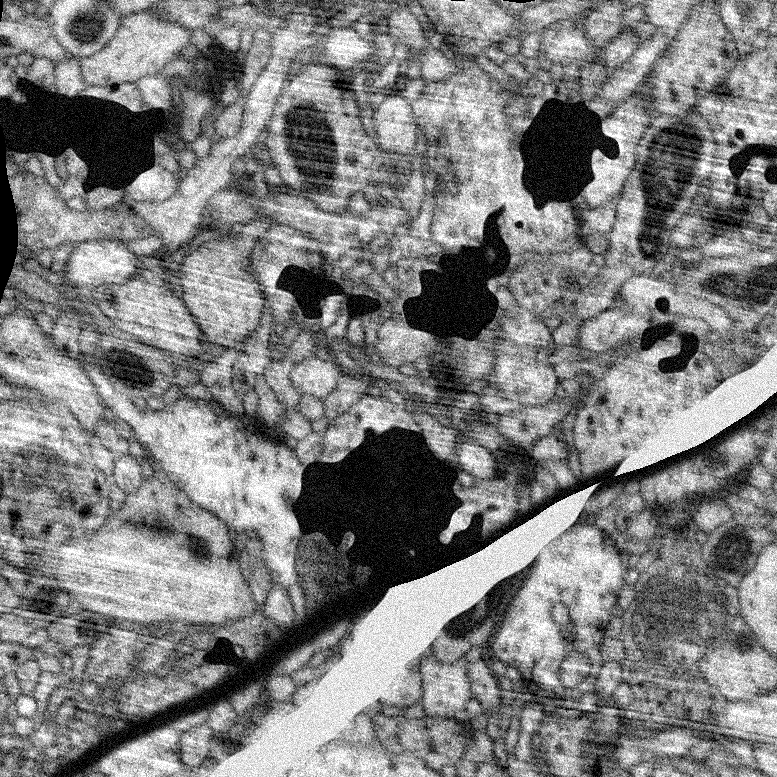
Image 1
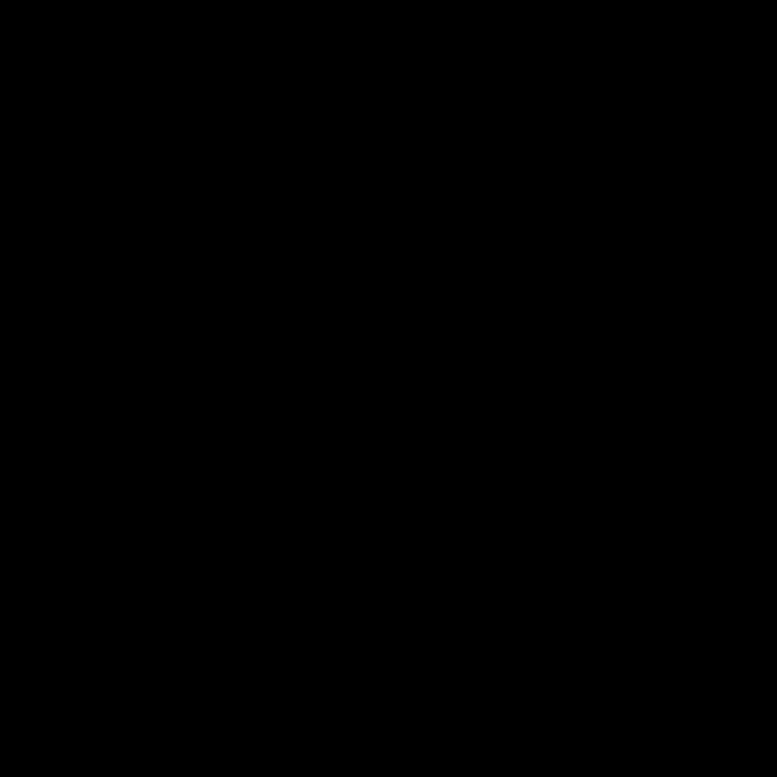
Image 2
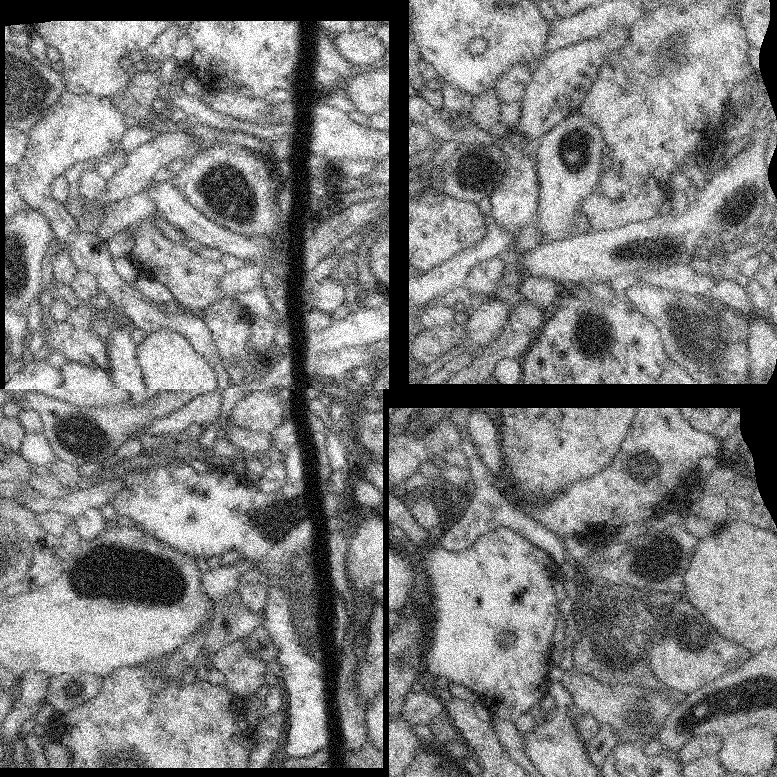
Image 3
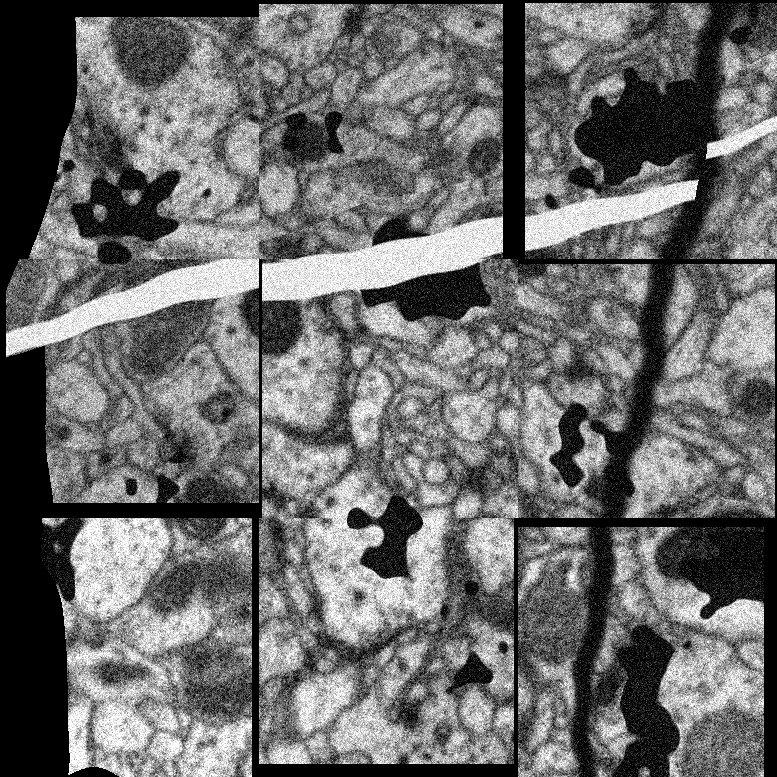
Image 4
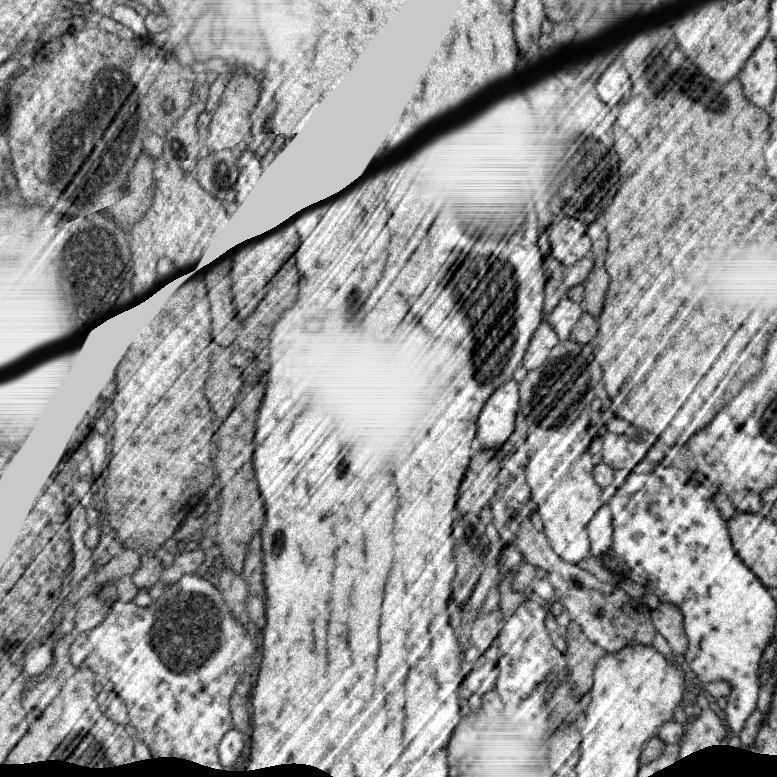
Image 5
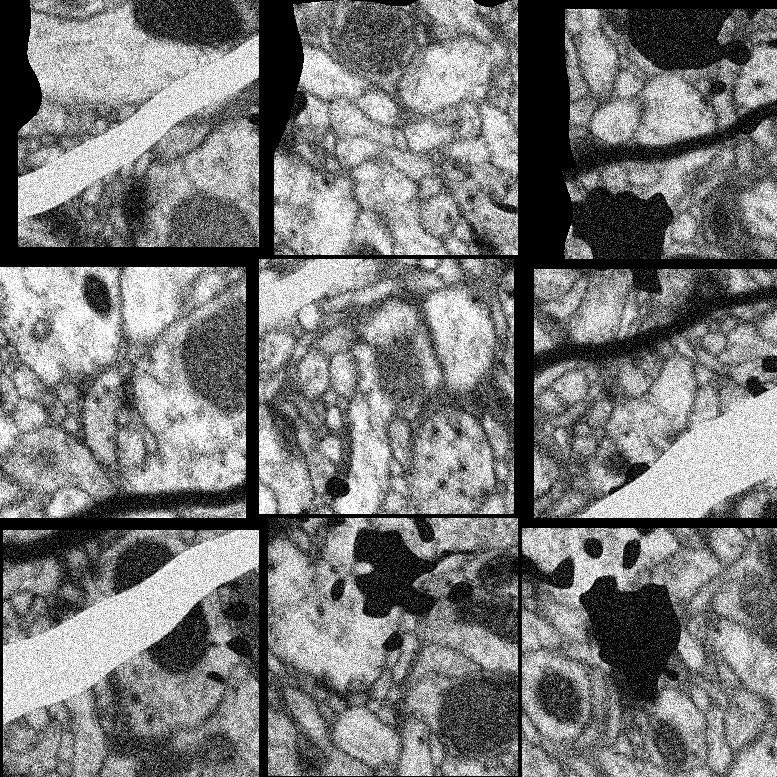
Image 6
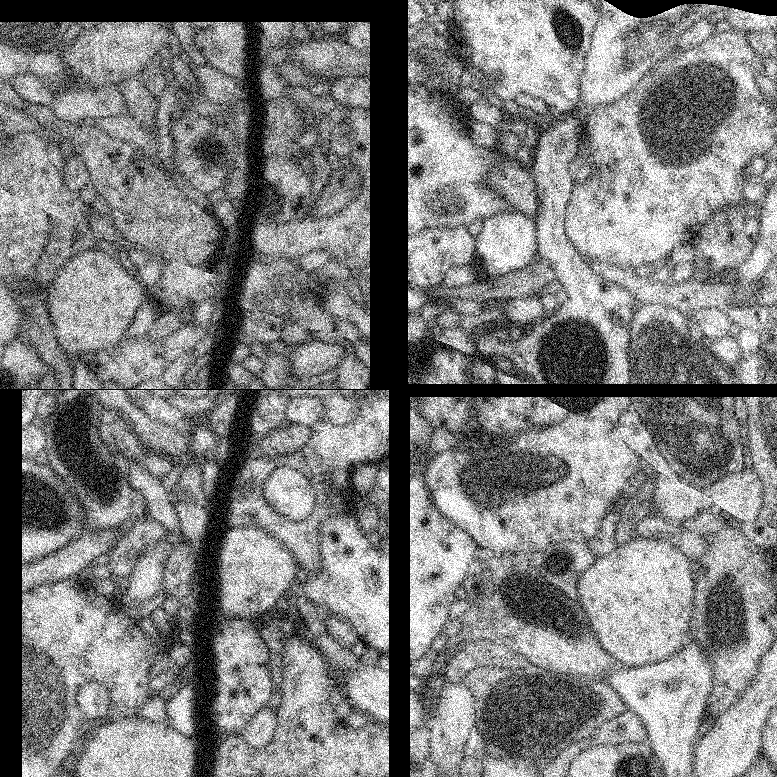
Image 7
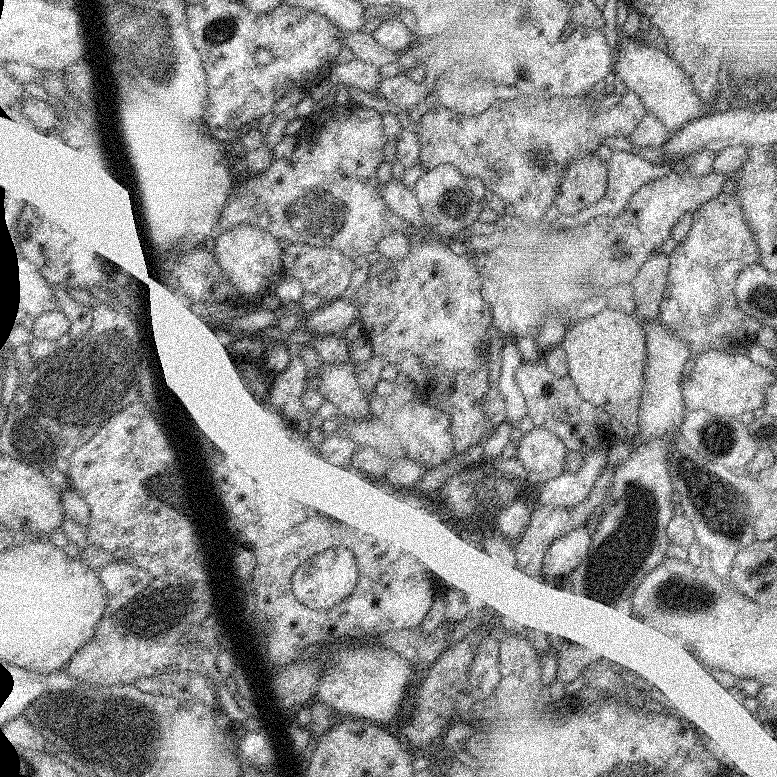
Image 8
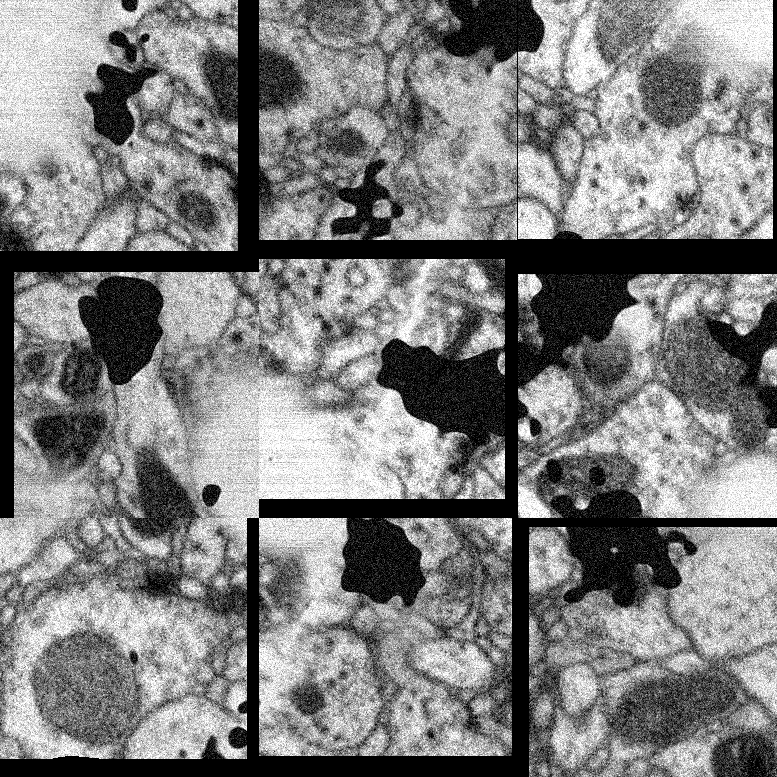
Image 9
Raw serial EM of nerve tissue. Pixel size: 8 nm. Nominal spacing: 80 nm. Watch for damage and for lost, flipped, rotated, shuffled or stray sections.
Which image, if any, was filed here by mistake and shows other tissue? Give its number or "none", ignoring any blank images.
5

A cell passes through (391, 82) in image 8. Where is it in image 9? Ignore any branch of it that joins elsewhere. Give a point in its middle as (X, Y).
(394, 30)

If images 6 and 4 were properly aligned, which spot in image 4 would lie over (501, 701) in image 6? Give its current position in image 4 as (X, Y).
(196, 669)

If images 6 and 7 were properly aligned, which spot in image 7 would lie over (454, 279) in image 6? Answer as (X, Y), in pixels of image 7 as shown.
(270, 512)

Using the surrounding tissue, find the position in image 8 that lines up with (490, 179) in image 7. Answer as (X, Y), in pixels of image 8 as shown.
(273, 188)

